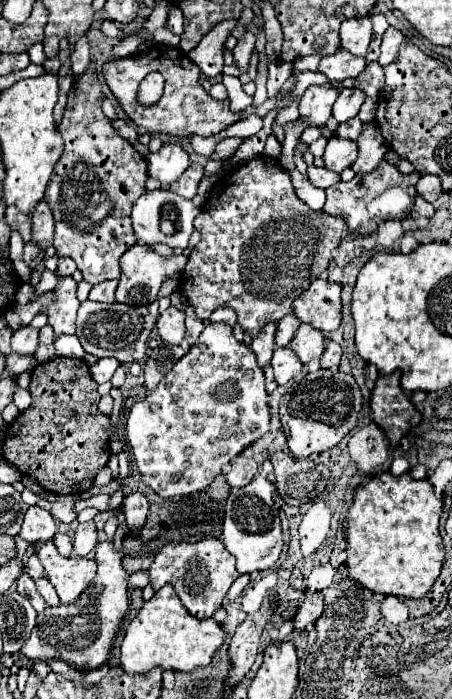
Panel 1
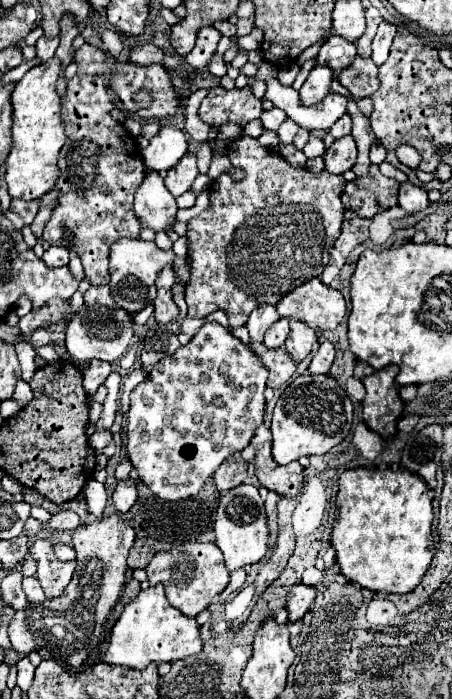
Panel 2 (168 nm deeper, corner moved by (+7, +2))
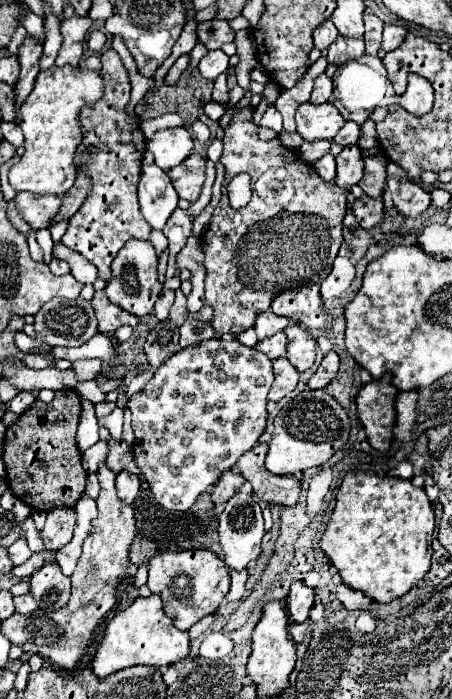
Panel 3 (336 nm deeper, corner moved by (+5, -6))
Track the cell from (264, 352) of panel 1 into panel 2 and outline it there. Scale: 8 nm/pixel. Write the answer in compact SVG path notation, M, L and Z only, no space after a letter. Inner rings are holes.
M260 304L256 310L252 310L252 314L248 318L248 324L246 324L246 328L250 330L250 340L262 342L266 328L272 326L278 318L280 316L278 316L278 312L272 304Z

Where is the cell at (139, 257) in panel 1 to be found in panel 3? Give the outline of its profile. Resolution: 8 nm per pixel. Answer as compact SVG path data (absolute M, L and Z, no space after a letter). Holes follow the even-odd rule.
M130 240L126 246L122 246L122 250L112 262L112 280L106 284L106 296L110 298L110 302L118 304L122 310L138 318L148 316L154 310L154 302L162 290L162 284L158 282L156 264L158 264L156 250L150 242Z

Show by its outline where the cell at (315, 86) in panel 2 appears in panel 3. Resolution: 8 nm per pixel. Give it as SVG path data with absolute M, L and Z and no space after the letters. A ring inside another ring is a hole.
M322 74L314 80L314 90L312 90L312 96L310 96L310 102L312 104L322 104L322 102L328 102L332 96L332 80Z

